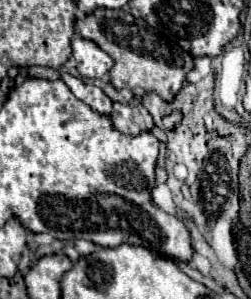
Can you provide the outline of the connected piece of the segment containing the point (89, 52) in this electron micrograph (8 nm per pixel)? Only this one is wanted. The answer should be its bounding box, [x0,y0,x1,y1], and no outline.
[71,33,113,79]

